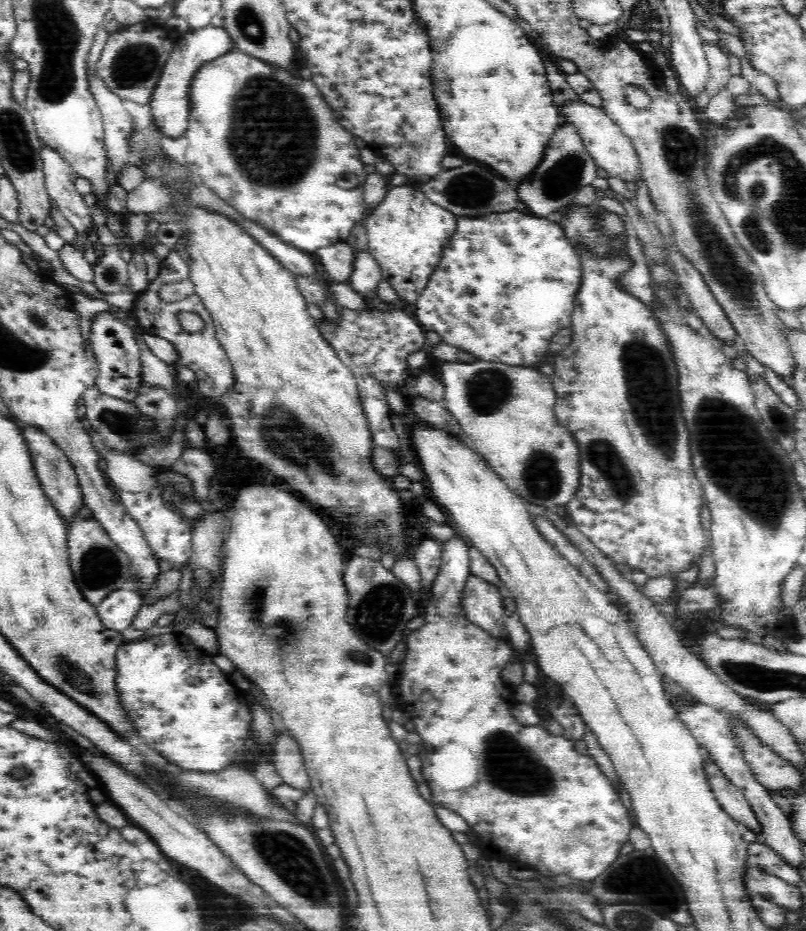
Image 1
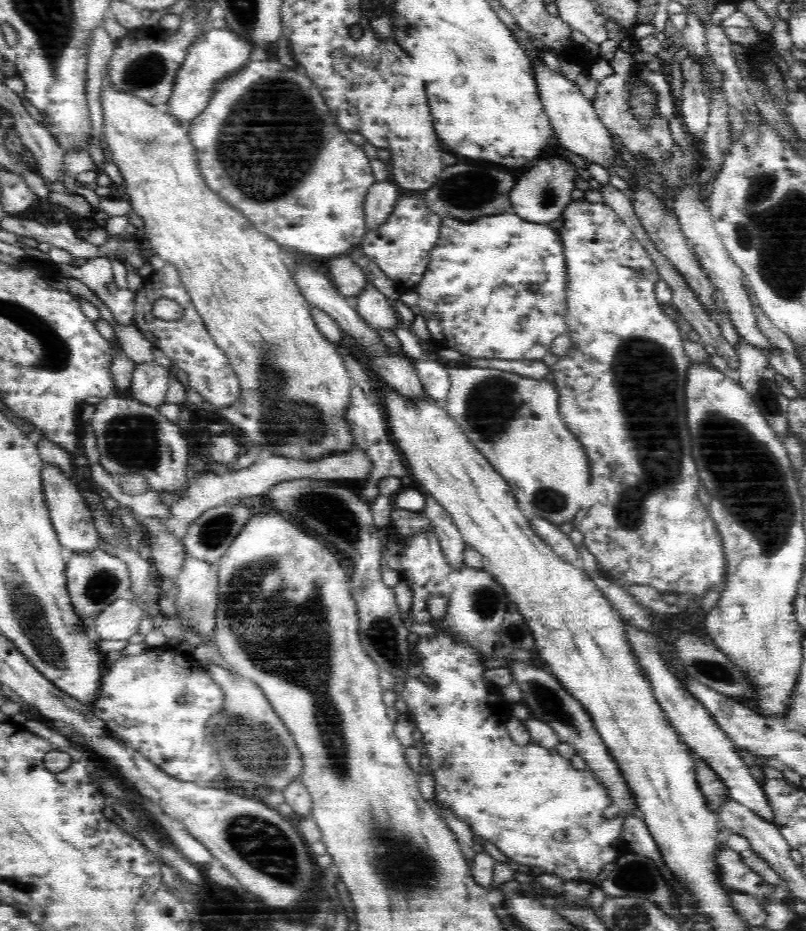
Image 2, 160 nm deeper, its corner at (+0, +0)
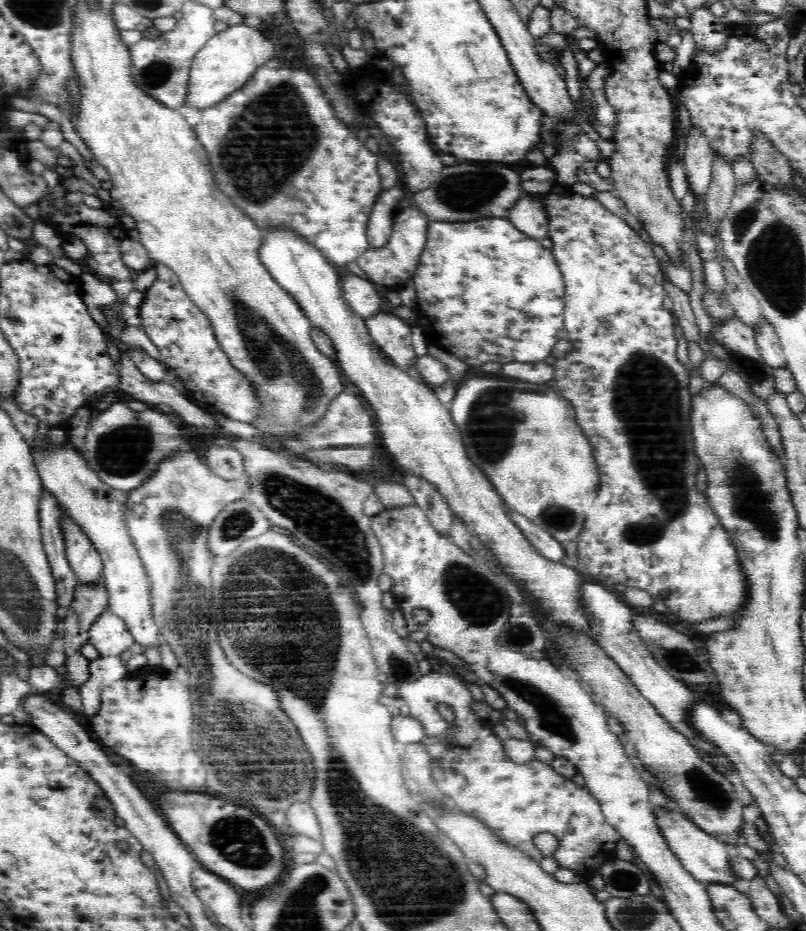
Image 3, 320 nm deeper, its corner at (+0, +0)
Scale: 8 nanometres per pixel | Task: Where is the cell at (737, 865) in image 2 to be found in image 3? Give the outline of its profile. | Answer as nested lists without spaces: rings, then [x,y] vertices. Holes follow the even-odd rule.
[[[660,812],[655,821],[665,840],[668,841],[669,848],[680,857],[682,866],[694,879],[704,884],[728,884],[731,887],[741,879],[733,872],[726,849],[727,841],[722,841],[720,838],[700,830],[698,826],[680,814],[663,814]]]

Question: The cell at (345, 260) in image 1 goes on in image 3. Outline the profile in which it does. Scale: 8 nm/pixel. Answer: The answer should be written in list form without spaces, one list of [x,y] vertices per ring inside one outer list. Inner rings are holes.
[[[351,273],[341,278],[340,294],[346,301],[346,306],[366,320],[376,309],[380,309],[382,298],[378,294],[379,286],[368,279],[362,279]]]

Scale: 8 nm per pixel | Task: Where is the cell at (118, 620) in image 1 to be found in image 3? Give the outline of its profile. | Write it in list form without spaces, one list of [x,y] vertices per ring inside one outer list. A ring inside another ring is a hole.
[[[106,609],[90,627],[88,642],[102,657],[120,656],[134,644],[134,637],[125,622]]]

